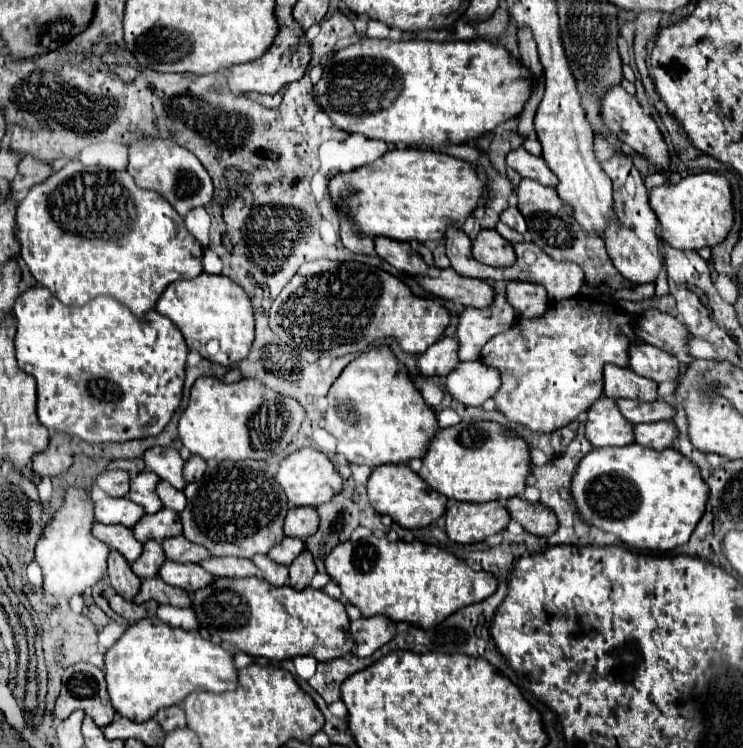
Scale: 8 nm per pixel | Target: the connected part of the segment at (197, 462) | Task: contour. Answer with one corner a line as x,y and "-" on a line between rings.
190,456
186,460
186,466
184,466
184,478
186,478
186,482
200,480
204,470
206,470
206,460
198,458
198,456

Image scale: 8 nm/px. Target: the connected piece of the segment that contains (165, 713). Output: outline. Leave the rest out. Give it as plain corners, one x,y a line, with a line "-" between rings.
172,706
172,708
162,708
156,714
156,720
160,722
160,726
164,728
164,732
172,732
176,728
184,728
186,726
186,716
182,706

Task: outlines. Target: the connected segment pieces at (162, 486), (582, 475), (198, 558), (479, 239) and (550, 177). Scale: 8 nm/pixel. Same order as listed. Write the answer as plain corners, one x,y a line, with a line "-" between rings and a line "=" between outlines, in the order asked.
164,480
158,482
158,496
160,496
160,500
162,500
162,504
164,504
166,508
172,508
172,510
176,510
176,512
182,512
184,506
186,506
186,496
184,496
184,492
182,492
182,490
176,490
174,486
170,486
170,484
164,482
=
640,444
594,448
582,458
572,480
572,496
586,522
616,534
632,548
656,552
668,552
688,542
704,514
708,492
700,468
676,448
656,452
=
174,536
174,538
166,538
162,542
166,558
174,560
174,562
202,562
206,558
210,558
212,554
198,544
188,542
184,536
=
480,230
472,242
472,254
486,266
512,266
516,260
512,244
496,230
=
518,148
518,150
512,150
506,158
508,166
514,168
522,178
530,178
530,180
536,180
544,186
556,186
558,184
558,178
556,174
548,168
548,164
544,162
544,158
540,156
532,156
528,150
524,148

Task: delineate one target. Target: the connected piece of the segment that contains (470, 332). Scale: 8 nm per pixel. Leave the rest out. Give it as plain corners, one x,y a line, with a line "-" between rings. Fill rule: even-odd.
498,292
496,302
484,310
464,308
458,316
456,338
460,342
460,360
478,360
482,346
496,334
506,332
516,322
516,312
508,306
504,292

